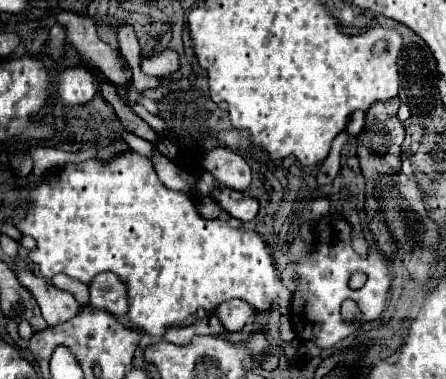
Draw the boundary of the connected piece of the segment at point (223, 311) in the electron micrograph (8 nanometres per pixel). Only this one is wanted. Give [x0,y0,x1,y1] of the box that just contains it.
[215,300,253,332]

